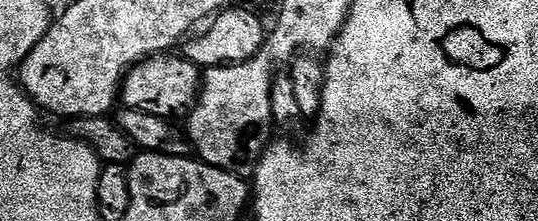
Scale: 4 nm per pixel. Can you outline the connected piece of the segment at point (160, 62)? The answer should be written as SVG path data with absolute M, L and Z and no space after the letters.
M174 55L148 57L126 72L120 90L120 101L125 108L170 119L175 116L173 113L185 114L193 106L202 88L203 70L186 60L185 56L170 56Z

